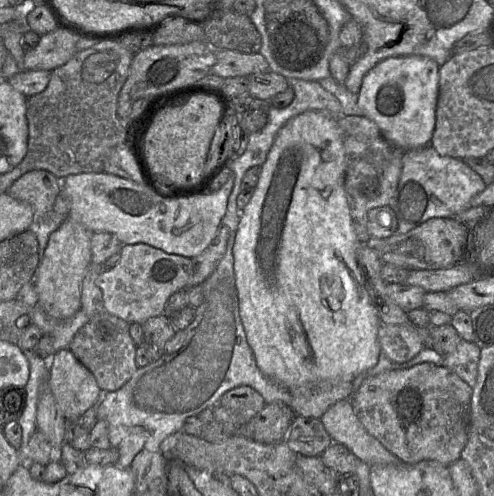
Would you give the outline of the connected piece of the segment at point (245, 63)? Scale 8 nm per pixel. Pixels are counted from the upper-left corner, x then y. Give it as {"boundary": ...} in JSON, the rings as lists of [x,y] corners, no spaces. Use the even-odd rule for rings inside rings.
{"boundary":[[[216,50],[216,63],[210,69],[210,73],[224,79],[268,71],[269,65],[260,53],[247,54],[235,50]]]}

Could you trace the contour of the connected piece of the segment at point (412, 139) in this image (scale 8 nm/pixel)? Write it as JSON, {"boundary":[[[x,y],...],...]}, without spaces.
{"boundary":[[[426,56],[390,57],[379,62],[363,77],[358,93],[358,104],[363,116],[376,123],[383,136],[402,151],[422,148],[431,142],[436,124],[439,68],[434,60]]]}

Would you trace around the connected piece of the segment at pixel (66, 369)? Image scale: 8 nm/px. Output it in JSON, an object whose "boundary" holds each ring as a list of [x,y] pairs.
{"boundary":[[[69,349],[55,352],[49,362],[49,386],[68,421],[76,421],[101,395],[93,374]]]}

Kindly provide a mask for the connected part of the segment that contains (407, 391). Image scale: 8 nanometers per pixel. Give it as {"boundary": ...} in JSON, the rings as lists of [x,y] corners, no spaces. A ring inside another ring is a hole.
{"boundary":[[[432,363],[368,376],[350,397],[355,414],[369,434],[401,462],[434,460],[449,466],[461,458],[468,441],[473,388],[448,368]]]}

